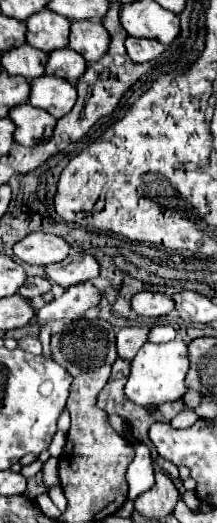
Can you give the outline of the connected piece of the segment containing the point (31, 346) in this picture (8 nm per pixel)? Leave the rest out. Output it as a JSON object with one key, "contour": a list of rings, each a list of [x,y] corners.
{"contour":[[[22,337],[22,339],[18,341],[18,347],[20,347],[20,349],[28,349],[28,351],[34,353],[34,355],[40,355],[40,353],[42,353],[42,345],[40,345],[40,341],[38,341],[36,337]]]}

